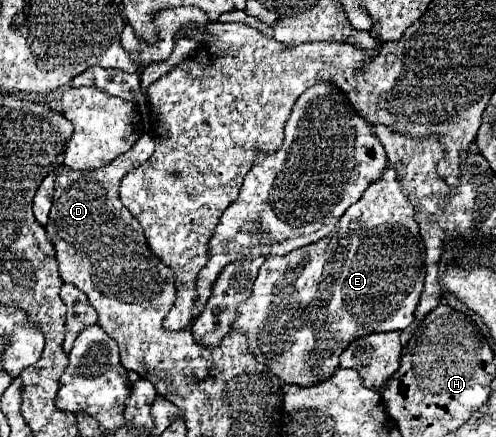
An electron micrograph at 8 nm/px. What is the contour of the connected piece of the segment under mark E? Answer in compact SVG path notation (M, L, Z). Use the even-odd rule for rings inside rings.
M389 164L383 172L383 176L379 180L375 180L361 196L359 202L355 202L351 208L347 208L345 216L341 216L341 220L337 222L337 228L325 238L319 240L317 244L307 244L305 248L297 248L285 256L267 256L259 276L253 284L253 292L251 296L239 304L239 320L233 322L233 328L239 328L245 332L247 340L249 340L249 350L257 356L259 362L267 364L279 378L283 378L283 382L287 384L297 384L297 386L313 386L319 384L323 380L327 380L331 376L331 372L337 368L339 364L339 354L349 346L351 340L371 334L371 332L391 332L391 330L405 330L411 322L413 322L413 312L419 304L421 292L423 292L423 280L425 280L425 246L423 240L419 236L419 226L415 222L415 210L413 206L405 200L401 186L395 178L395 168Z

